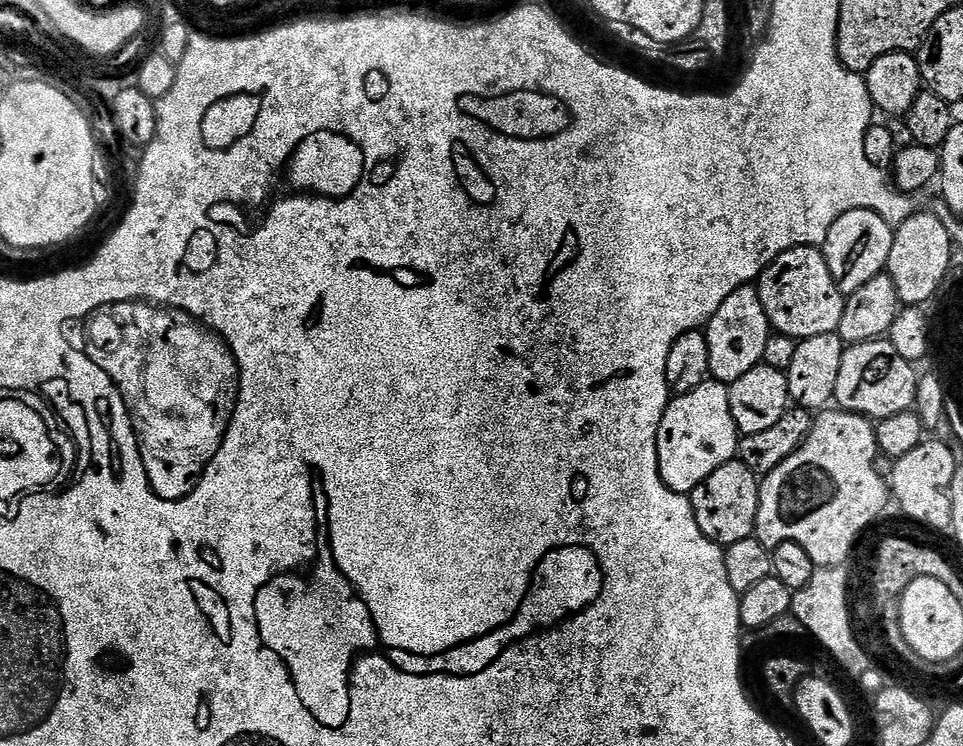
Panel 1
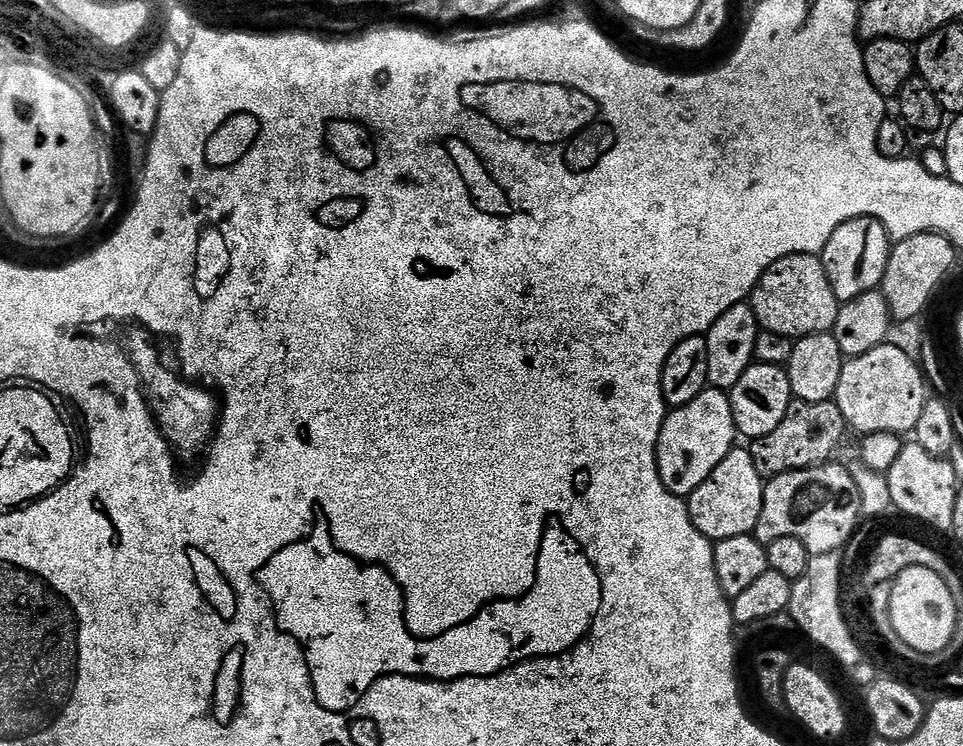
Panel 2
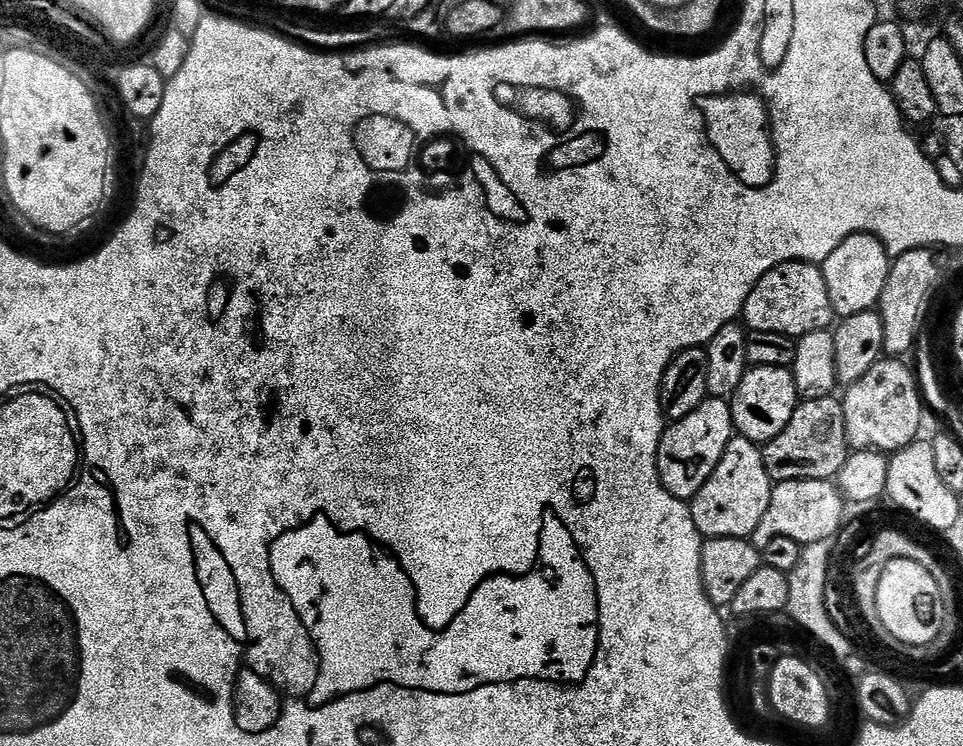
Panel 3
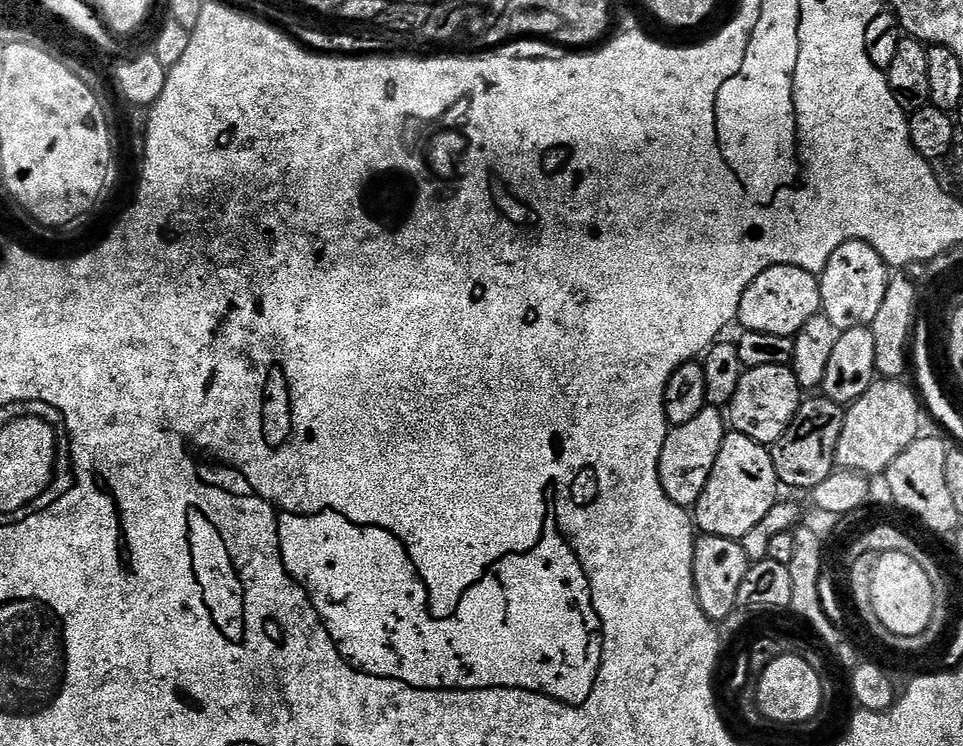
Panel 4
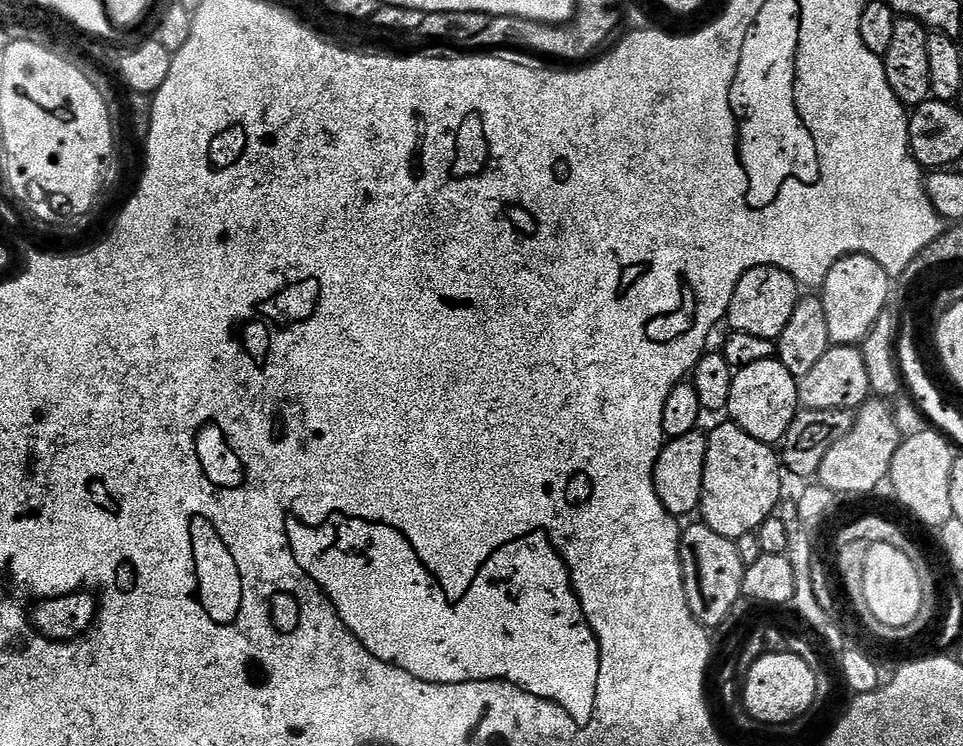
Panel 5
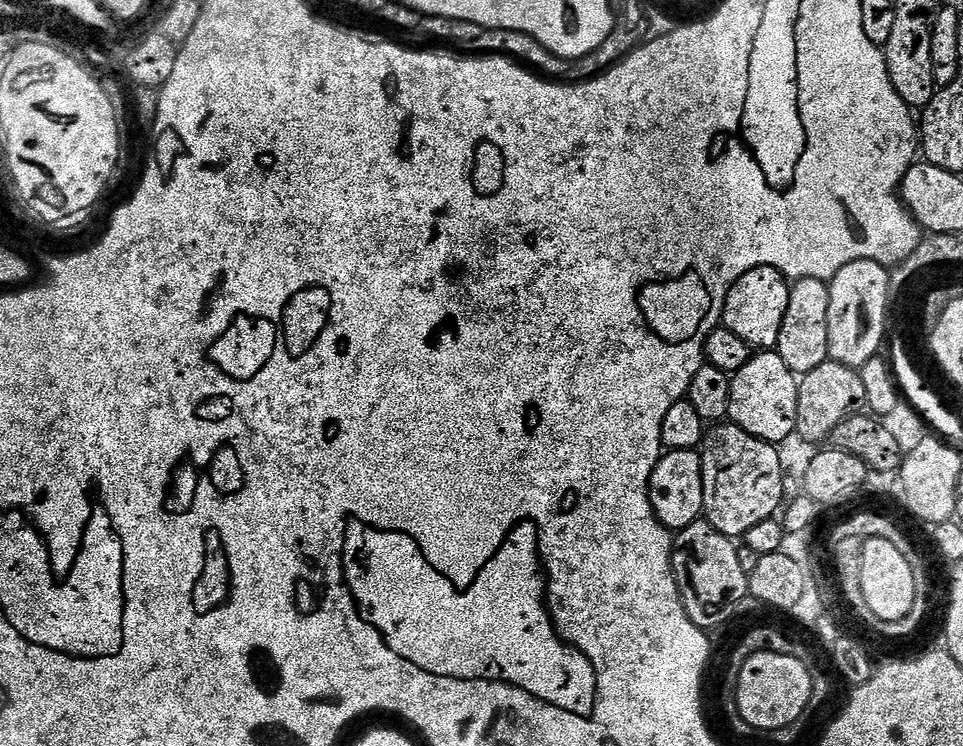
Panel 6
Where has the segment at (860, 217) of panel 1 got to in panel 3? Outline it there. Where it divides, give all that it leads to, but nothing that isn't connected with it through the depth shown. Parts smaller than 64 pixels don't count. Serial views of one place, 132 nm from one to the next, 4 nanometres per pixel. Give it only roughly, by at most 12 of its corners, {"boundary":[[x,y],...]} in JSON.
{"boundary":[[876,236],[846,238],[822,265],[837,317],[873,311],[890,257]]}

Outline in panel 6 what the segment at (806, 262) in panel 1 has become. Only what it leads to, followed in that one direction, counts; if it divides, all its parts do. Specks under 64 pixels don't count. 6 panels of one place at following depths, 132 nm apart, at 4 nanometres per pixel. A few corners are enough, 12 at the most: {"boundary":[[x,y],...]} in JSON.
{"boundary":[[770,266],[746,270],[724,303],[723,327],[772,350],[792,289]]}

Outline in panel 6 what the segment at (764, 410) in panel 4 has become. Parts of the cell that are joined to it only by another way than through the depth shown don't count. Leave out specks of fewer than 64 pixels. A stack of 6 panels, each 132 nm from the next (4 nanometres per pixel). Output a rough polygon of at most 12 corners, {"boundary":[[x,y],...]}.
{"boundary":[[775,350],[732,376],[727,419],[783,445],[796,431],[797,373]]}

